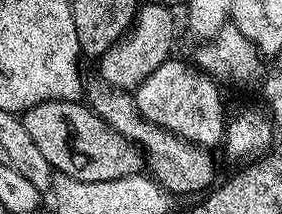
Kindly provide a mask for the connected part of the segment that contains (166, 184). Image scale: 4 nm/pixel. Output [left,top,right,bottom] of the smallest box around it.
[86,80,214,195]

